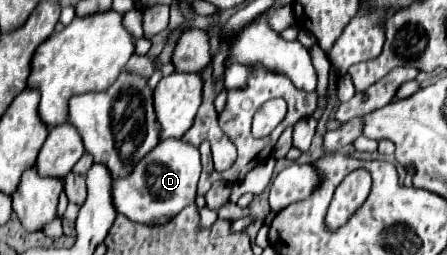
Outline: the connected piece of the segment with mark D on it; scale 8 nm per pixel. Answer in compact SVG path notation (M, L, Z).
M170 138L166 142L160 142L150 154L146 154L146 158L136 164L128 178L114 180L114 206L120 214L128 216L134 222L162 224L196 200L196 184L200 172L202 162L198 148L184 144L182 139Z

